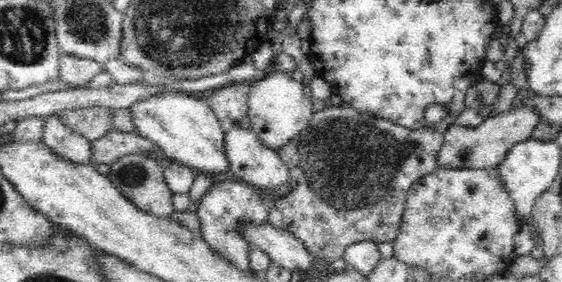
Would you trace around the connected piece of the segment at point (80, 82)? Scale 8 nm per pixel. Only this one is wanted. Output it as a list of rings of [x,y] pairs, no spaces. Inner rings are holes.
[[[61,53],[59,63],[59,78],[68,85],[76,87],[86,85],[104,69],[104,66],[92,59],[75,57],[66,53]]]

